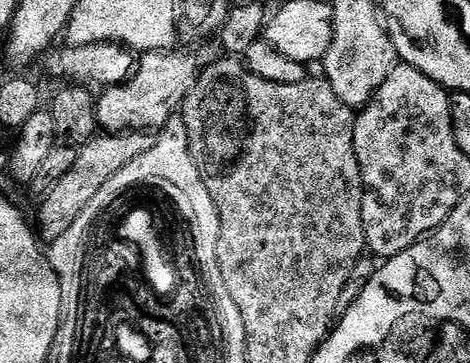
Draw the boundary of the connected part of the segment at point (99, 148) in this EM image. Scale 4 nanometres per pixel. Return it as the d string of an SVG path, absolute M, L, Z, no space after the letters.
M127 130L124 134L98 133L83 148L75 166L50 188L44 198L40 199L38 206L41 207L37 210L37 222L35 218L35 226L40 237L46 243L59 240L59 236L63 236L63 232L67 232L67 228L75 224L79 212L83 212L83 208L87 208L87 204L95 200L95 192L99 192L99 188L103 188L103 184L107 184L107 180L111 180L115 172L131 164L143 153L151 152L157 146L157 140L156 133L144 130Z

